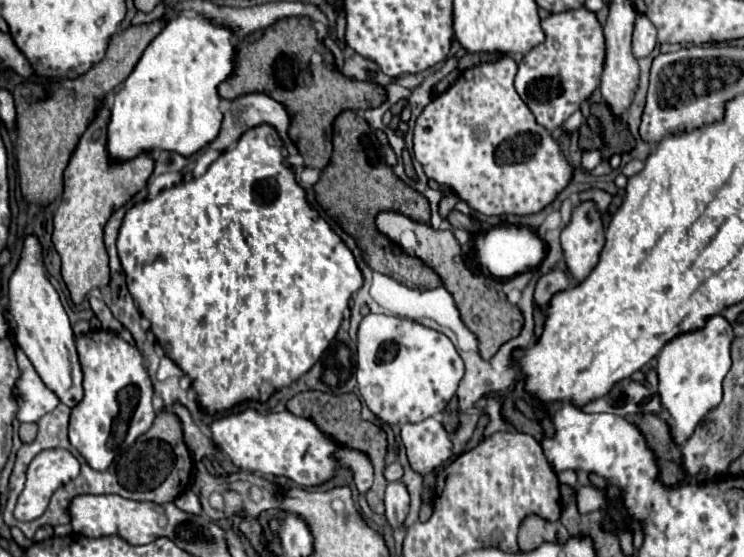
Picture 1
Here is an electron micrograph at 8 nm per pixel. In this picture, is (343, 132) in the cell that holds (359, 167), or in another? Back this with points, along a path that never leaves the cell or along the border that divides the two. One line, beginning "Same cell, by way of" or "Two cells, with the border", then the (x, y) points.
Same cell, by way of (347, 152)

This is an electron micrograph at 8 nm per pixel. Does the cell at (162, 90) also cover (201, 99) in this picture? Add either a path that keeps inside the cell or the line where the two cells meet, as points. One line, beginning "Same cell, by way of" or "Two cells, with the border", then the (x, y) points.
Same cell, by way of (189, 92)

